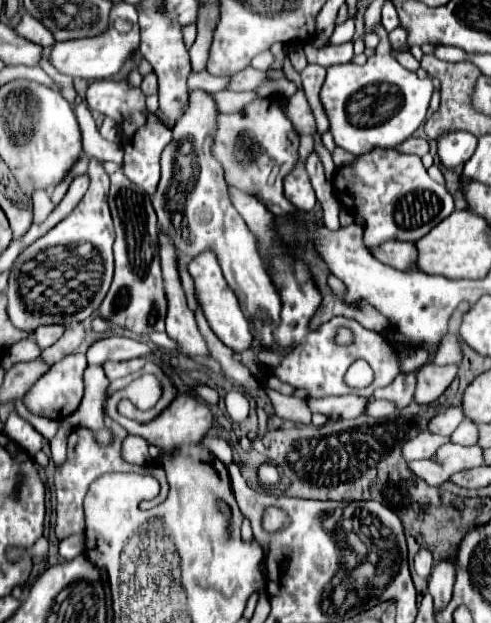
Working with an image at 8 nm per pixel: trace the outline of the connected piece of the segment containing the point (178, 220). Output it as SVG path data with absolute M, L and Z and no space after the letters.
M193 90L191 106L175 124L173 140L161 154L161 180L153 194L153 208L159 218L161 232L171 238L179 252L195 258L203 250L211 248L217 254L223 276L237 294L243 314L251 322L255 340L259 340L267 350L277 350L273 332L281 318L281 298L259 256L255 236L247 230L247 224L229 200L223 168L211 156L215 114L217 106L211 96L203 90Z

